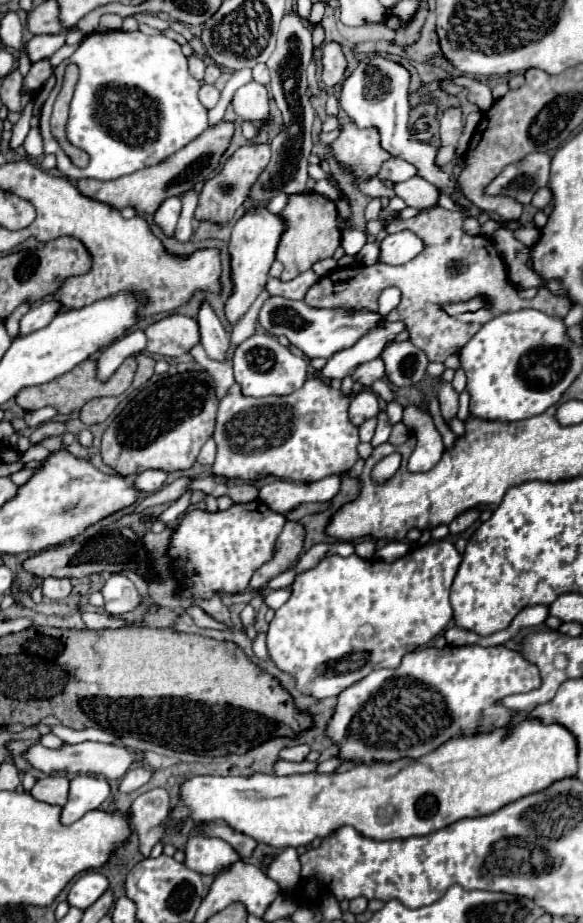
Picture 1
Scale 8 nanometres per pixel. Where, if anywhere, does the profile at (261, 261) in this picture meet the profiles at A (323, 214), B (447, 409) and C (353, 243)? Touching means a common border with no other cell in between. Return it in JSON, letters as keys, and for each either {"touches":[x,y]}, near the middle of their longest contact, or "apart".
{"A":{"touches":[281,234]},"B":"apart","C":"apart"}

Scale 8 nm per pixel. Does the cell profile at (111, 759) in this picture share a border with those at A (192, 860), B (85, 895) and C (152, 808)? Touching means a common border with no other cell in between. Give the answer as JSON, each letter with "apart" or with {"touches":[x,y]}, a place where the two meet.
{"A":"apart","B":"apart","C":"apart"}

